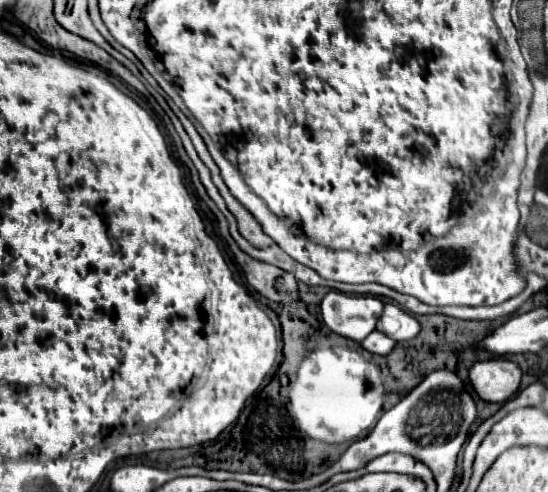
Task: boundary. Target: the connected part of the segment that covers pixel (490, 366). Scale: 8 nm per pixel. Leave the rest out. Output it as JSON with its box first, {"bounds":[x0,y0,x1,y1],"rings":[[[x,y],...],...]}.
{"bounds":[468,358,520,402],"rings":[[[504,358],[476,362],[468,370],[468,384],[484,402],[506,402],[520,386],[520,368]]]}

